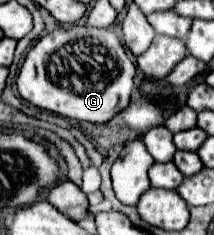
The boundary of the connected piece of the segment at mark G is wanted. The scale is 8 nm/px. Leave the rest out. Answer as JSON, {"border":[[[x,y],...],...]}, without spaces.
{"border":[[[74,24],[46,34],[28,52],[16,86],[26,102],[42,110],[78,122],[104,124],[128,106],[134,72],[134,64],[110,28],[98,30]]]}

